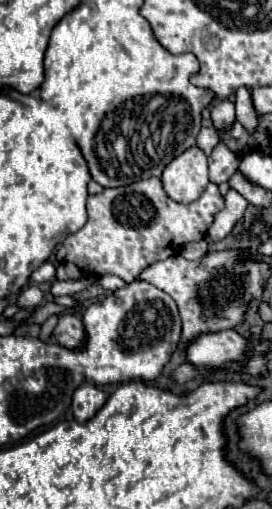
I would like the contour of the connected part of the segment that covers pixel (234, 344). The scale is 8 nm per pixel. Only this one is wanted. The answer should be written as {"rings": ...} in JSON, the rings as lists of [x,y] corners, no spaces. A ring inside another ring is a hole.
{"rings":[[[234,329],[218,333],[202,333],[188,345],[188,361],[194,365],[222,365],[224,361],[242,359],[246,349],[246,339],[242,339]]]}

